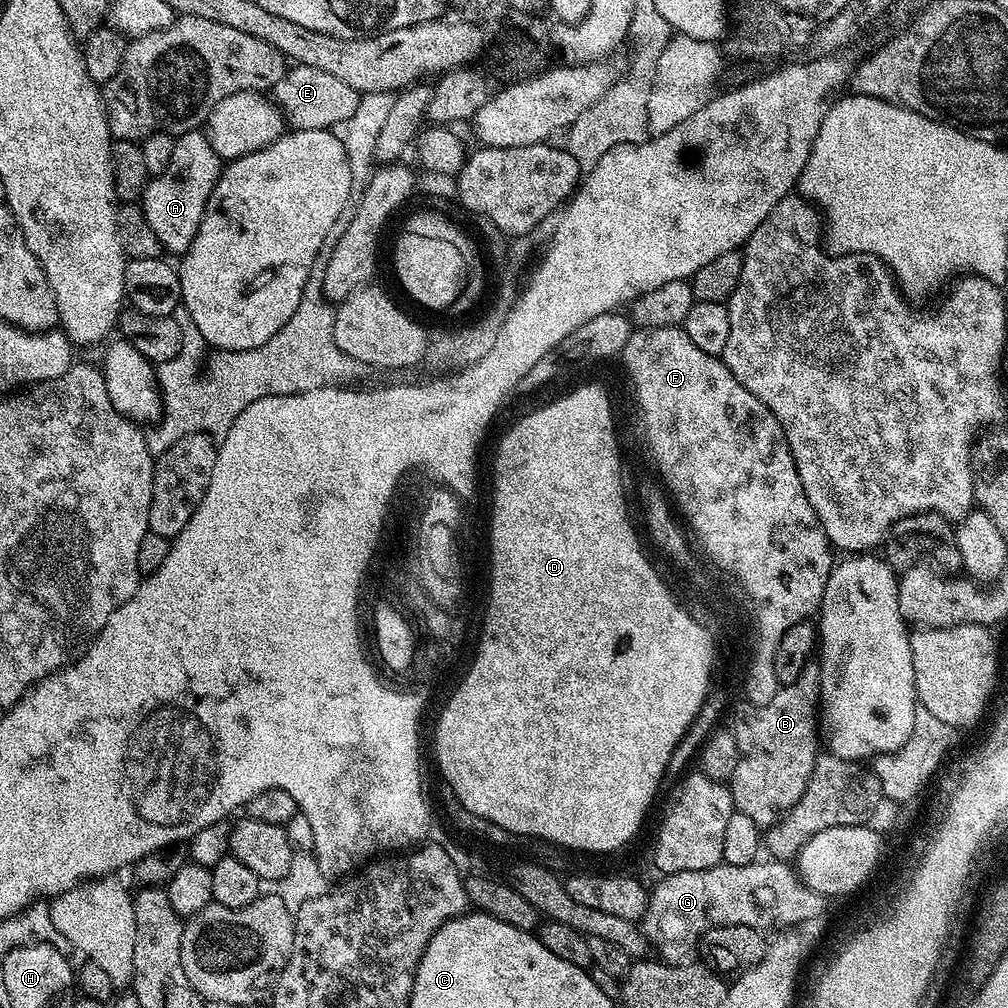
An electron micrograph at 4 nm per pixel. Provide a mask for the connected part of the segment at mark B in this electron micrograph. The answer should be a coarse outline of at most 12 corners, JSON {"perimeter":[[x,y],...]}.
{"perimeter":[[820,662],[730,730],[732,807],[762,830],[802,798],[818,749]]}

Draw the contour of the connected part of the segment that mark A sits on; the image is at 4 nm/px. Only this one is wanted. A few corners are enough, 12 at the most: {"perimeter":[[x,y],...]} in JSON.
{"perimeter":[[203,131],[175,137],[174,158],[142,207],[165,253],[194,242],[222,171]]}

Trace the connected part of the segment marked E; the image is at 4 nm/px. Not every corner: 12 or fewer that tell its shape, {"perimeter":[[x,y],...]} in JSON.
{"perimeter":[[292,66],[274,103],[296,130],[331,129],[361,93],[314,66]]}

